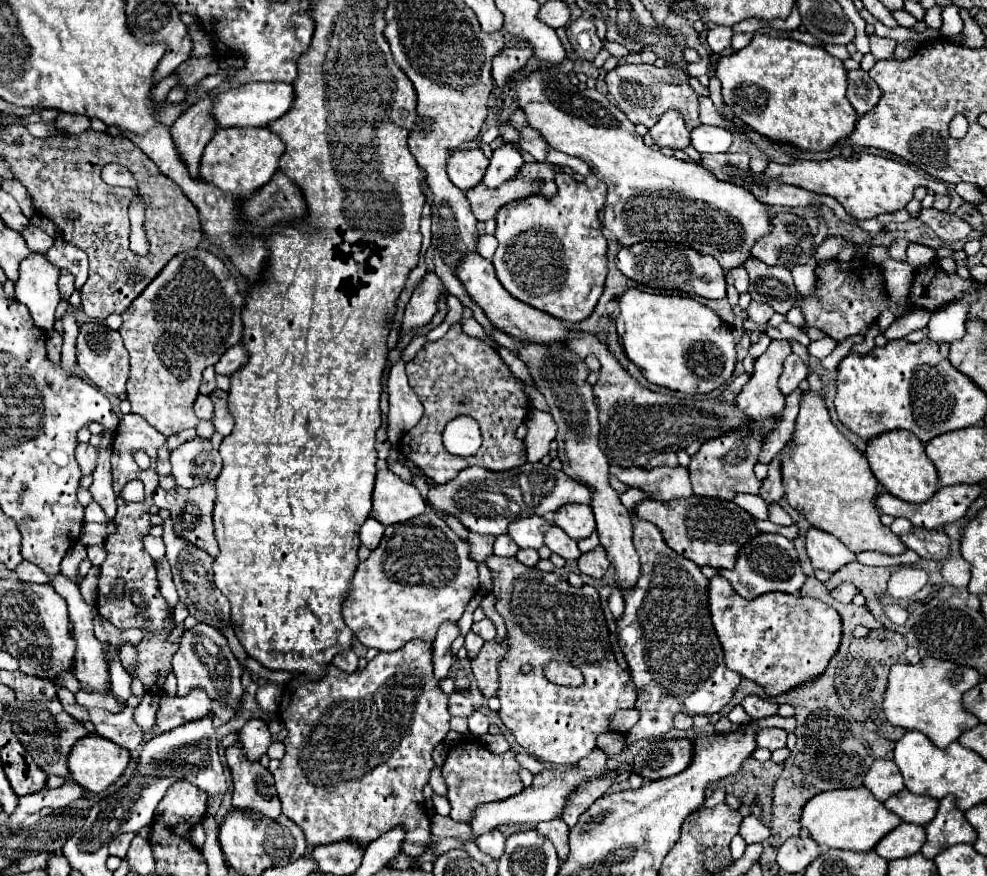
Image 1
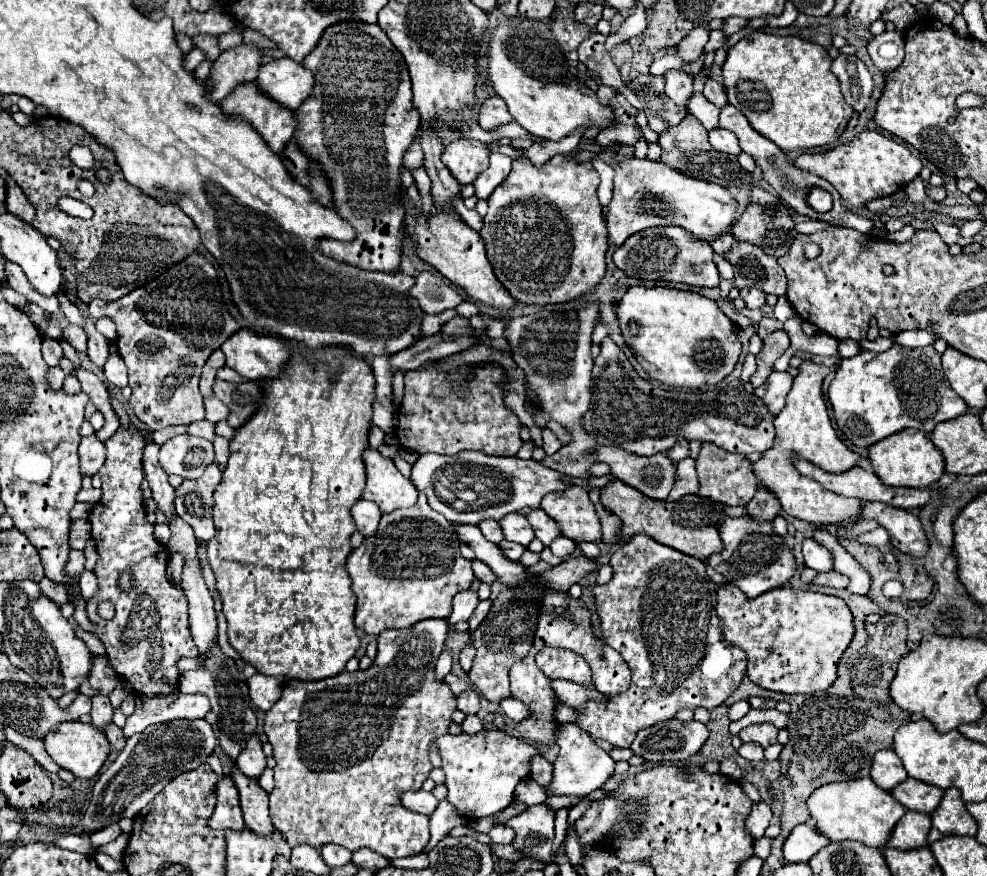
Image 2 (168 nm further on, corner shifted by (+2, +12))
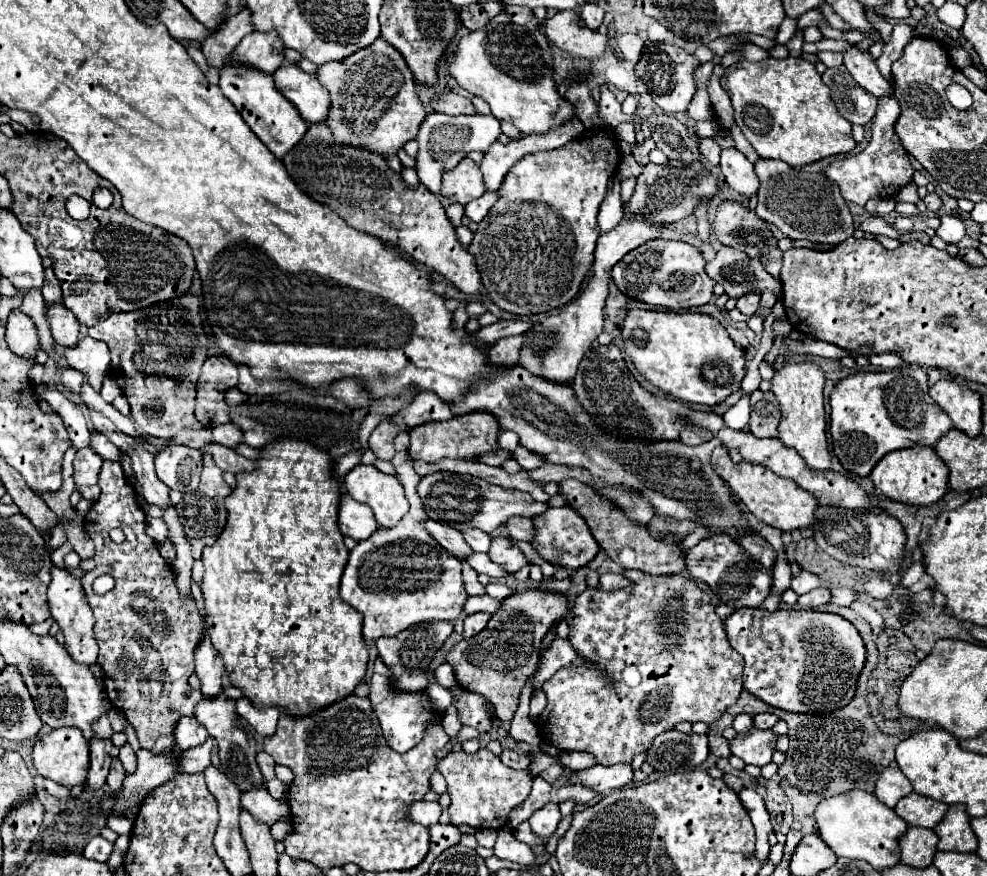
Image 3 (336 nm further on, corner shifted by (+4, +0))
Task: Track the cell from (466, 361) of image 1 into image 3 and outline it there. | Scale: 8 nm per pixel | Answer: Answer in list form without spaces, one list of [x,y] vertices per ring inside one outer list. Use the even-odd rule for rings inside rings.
[[[473,412],[461,418],[451,418],[447,422],[423,424],[421,428],[413,428],[409,436],[411,436],[409,456],[413,460],[423,460],[423,462],[437,462],[441,458],[461,458],[461,460],[471,458],[473,460],[479,454],[495,452],[499,448],[497,446],[497,438],[499,438],[497,420],[487,412]]]

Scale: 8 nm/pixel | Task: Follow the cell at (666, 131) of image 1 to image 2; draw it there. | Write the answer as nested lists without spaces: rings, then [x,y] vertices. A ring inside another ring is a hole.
[[[669,70],[665,72],[665,94],[675,104],[685,108],[687,100],[693,92],[693,80],[683,70]]]

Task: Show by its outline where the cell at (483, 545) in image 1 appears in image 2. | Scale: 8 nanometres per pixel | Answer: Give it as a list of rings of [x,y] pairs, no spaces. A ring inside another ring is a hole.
[[[473,560],[473,572],[475,572],[475,576],[477,576],[481,582],[485,582],[485,584],[489,584],[489,586],[493,586],[493,582],[497,580],[497,576],[491,572],[491,568],[489,568],[487,564],[479,562],[479,560]]]

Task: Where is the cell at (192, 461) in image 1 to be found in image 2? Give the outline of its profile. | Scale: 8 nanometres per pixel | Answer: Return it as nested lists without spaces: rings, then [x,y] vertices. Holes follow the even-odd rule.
[[[191,434],[173,436],[159,452],[159,464],[165,472],[181,478],[199,478],[211,462],[215,462],[213,444]]]

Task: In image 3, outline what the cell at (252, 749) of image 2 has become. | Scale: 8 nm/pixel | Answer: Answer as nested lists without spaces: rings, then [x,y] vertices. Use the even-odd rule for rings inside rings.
[[[245,792],[241,798],[241,806],[257,820],[267,826],[273,826],[275,822],[289,816],[289,806],[285,800],[275,800],[271,794],[265,792]]]

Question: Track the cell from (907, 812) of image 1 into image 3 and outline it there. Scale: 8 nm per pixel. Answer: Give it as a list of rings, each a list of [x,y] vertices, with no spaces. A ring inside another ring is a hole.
[[[911,794],[899,800],[895,806],[895,812],[899,818],[903,818],[909,826],[921,826],[921,828],[933,828],[939,824],[939,820],[947,812],[947,804],[939,800],[931,800],[921,794]]]

